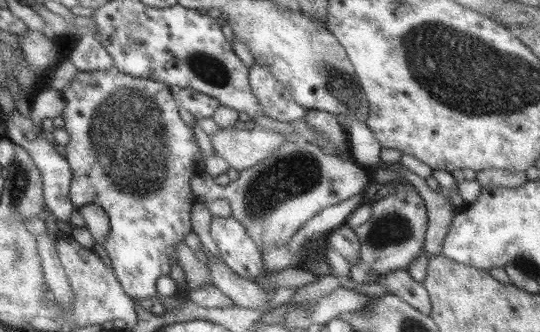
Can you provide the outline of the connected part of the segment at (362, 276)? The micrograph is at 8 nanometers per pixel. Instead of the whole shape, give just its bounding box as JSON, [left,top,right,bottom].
[351,181,429,283]

